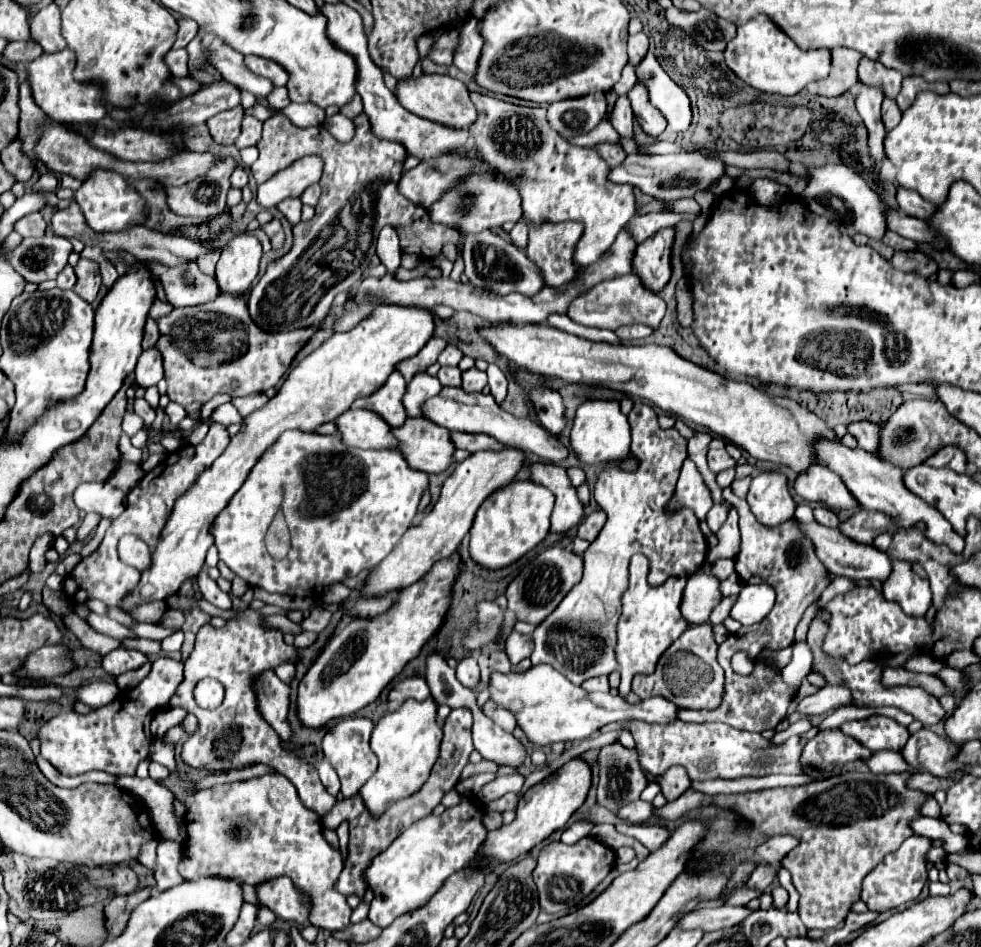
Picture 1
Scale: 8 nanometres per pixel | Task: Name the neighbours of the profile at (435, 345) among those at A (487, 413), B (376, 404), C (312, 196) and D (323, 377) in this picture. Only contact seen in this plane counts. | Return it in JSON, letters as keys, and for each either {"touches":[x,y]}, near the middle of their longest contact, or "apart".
{"A":"apart","B":{"touches":[401,374]},"C":"apart","D":{"touches":[414,354]}}

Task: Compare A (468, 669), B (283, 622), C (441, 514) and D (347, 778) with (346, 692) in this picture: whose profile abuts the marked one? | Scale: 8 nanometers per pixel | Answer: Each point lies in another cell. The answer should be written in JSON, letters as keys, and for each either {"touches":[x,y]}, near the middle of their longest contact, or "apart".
{"A":"apart","B":"apart","C":{"touches":[427,571]},"D":{"touches":[341,718]}}

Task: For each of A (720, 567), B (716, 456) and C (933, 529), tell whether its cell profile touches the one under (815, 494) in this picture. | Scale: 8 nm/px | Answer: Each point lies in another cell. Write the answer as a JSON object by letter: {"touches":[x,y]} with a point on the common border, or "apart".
{"A":"apart","B":"apart","C":{"touches":[843,483]}}

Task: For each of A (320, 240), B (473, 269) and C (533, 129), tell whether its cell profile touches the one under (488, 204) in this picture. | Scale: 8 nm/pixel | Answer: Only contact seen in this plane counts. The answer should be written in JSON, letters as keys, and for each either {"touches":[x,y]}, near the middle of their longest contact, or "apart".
{"A":{"touches":[446,225]},"B":{"touches":[478,232]},"C":{"touches":[520,199]}}

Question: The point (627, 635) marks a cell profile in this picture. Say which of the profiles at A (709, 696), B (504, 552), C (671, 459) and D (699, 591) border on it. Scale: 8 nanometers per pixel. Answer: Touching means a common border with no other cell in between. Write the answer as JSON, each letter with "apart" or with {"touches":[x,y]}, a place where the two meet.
{"A":{"touches":[659,658]},"B":"apart","C":{"touches":[627,587]},"D":{"touches":[680,602]}}

